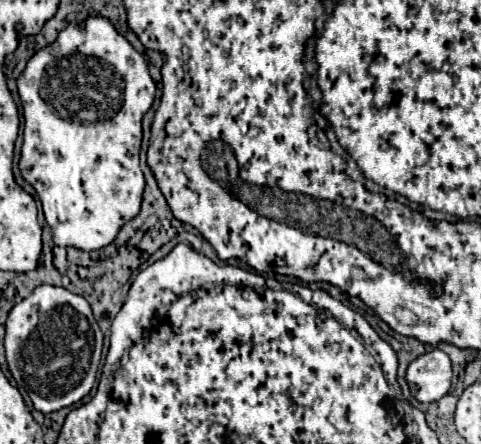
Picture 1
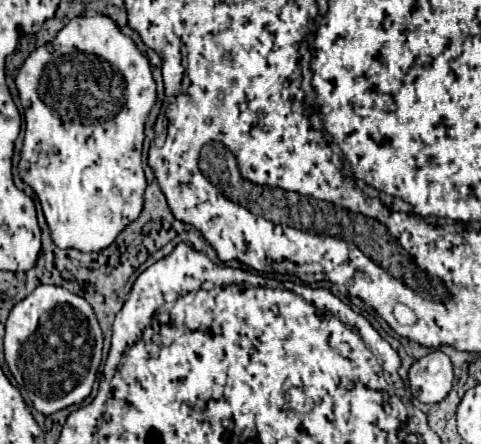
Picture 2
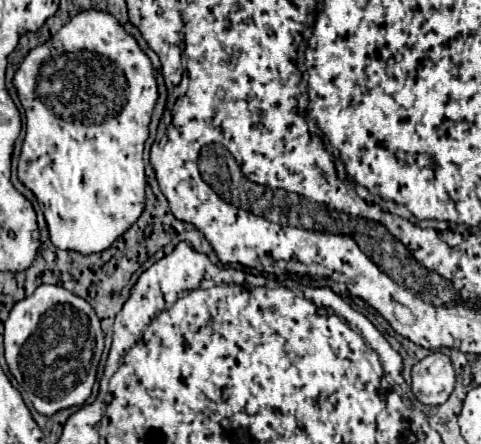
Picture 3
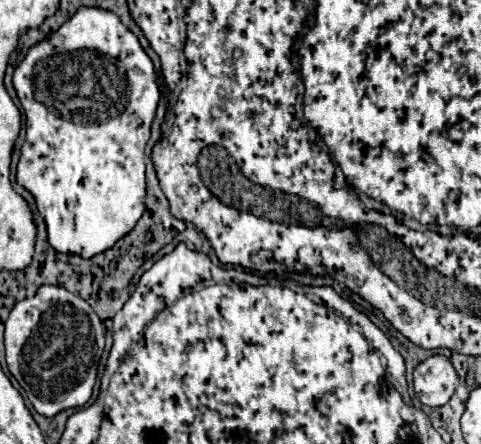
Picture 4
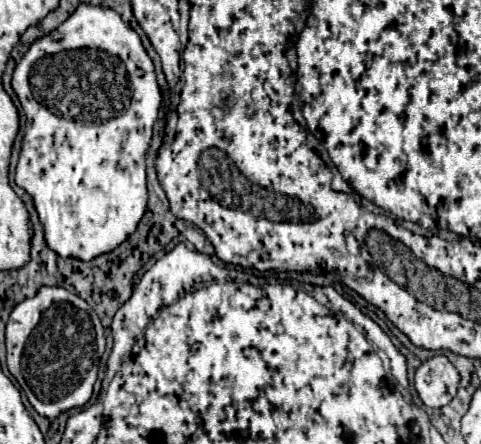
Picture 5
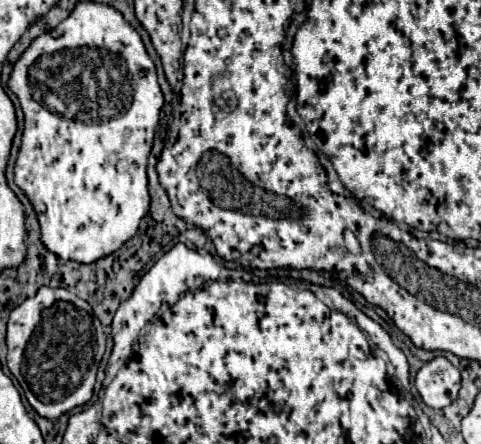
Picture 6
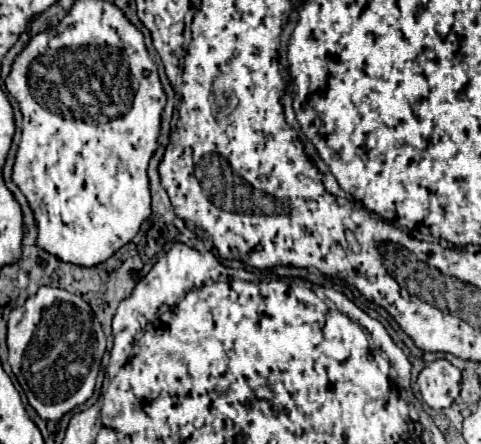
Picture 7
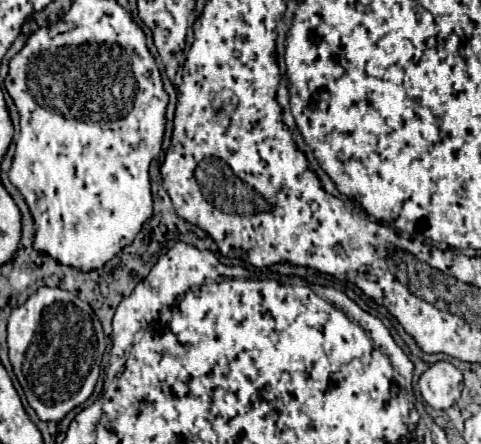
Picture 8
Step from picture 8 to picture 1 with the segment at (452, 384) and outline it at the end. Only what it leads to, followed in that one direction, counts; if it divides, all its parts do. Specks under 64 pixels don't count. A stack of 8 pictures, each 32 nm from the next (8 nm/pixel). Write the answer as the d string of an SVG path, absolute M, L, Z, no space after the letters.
M434 348L418 356L406 370L406 380L412 396L418 402L430 404L444 398L452 386L452 364L450 358Z

